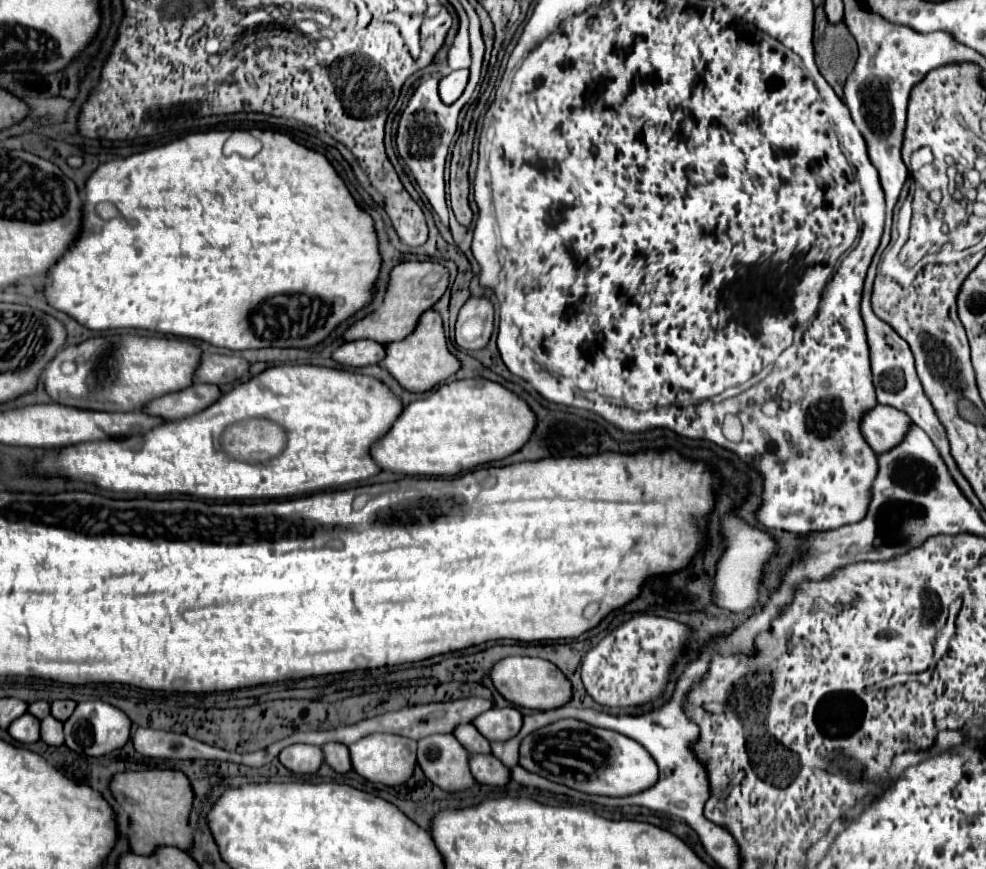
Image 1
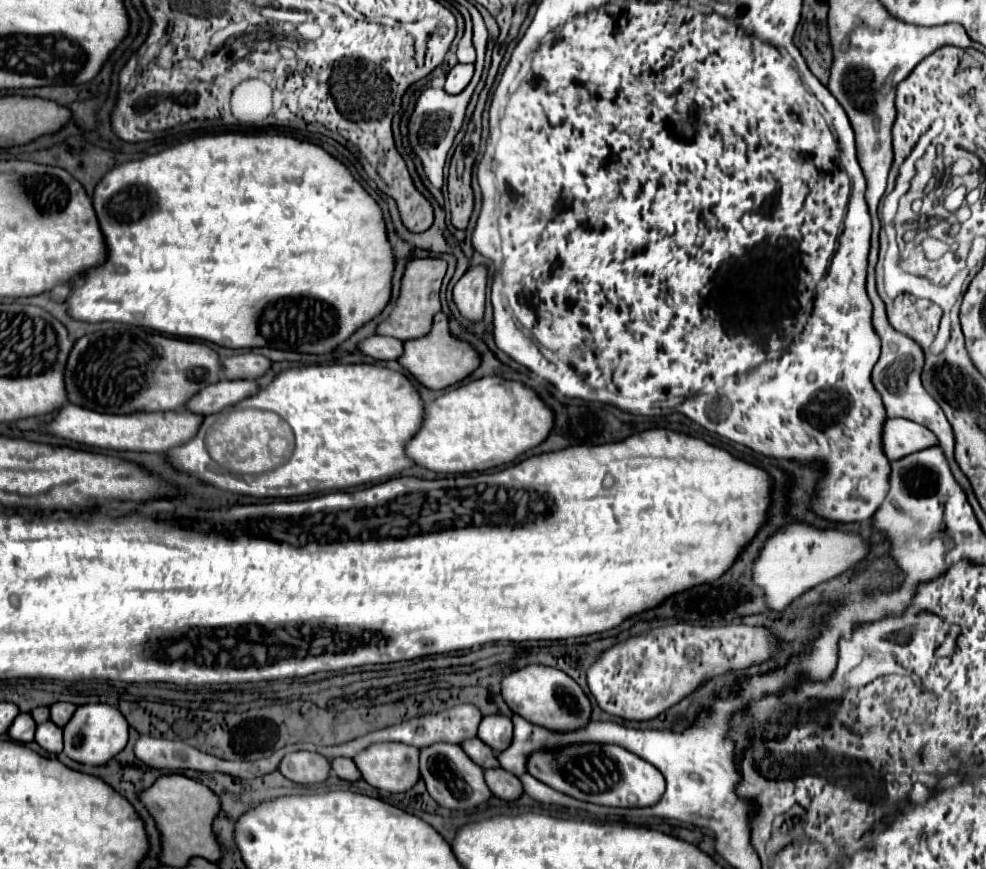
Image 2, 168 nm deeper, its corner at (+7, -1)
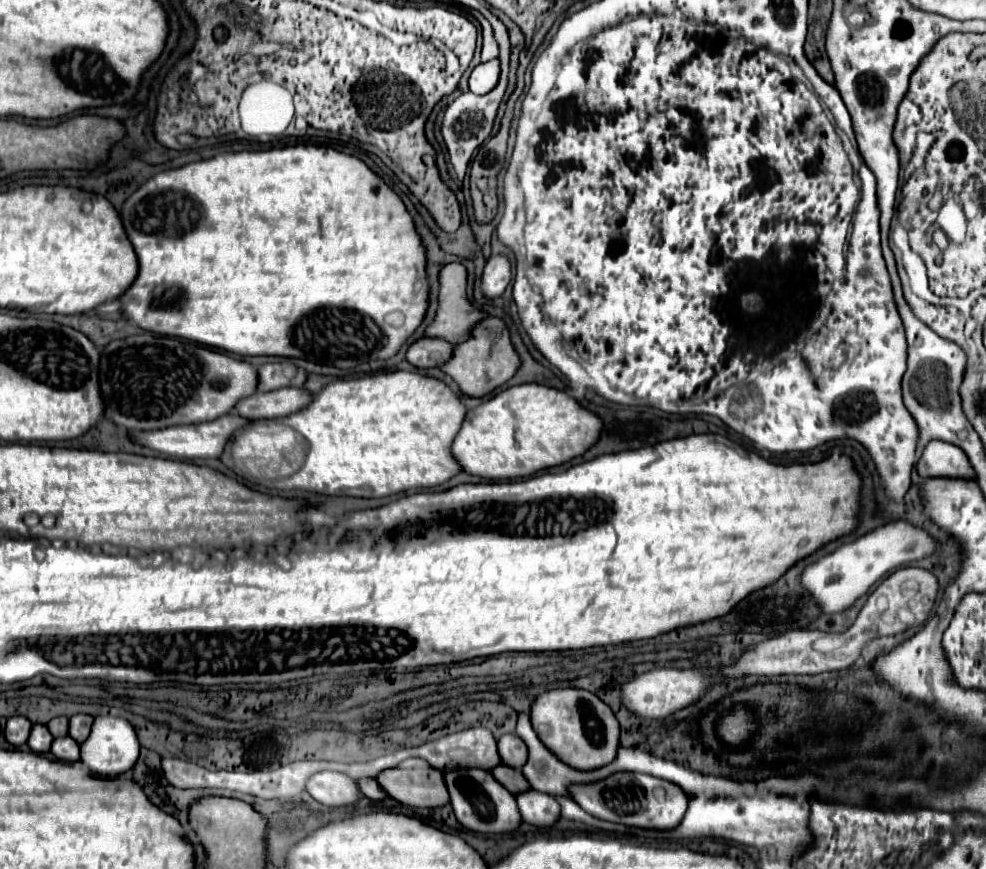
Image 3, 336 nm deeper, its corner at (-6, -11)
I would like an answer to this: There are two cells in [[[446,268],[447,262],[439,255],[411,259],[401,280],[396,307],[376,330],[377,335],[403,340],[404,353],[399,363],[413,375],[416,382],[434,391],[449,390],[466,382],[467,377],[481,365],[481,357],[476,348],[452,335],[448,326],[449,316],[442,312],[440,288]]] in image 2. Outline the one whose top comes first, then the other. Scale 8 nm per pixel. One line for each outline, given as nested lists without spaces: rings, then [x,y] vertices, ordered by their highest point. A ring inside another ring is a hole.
[[[439,255],[411,259],[401,280],[396,307],[389,318],[377,326],[376,334],[390,336],[397,340],[403,340],[403,342],[429,334],[433,327],[434,316],[442,311],[440,288],[447,271],[446,268],[447,262]]]
[[[438,312],[433,318],[430,333],[404,342],[404,353],[399,359],[401,366],[413,375],[416,382],[434,391],[449,390],[461,382],[466,382],[467,377],[470,377],[470,374],[481,365],[481,357],[476,352],[476,348],[453,336],[448,320],[449,316],[444,312]]]

